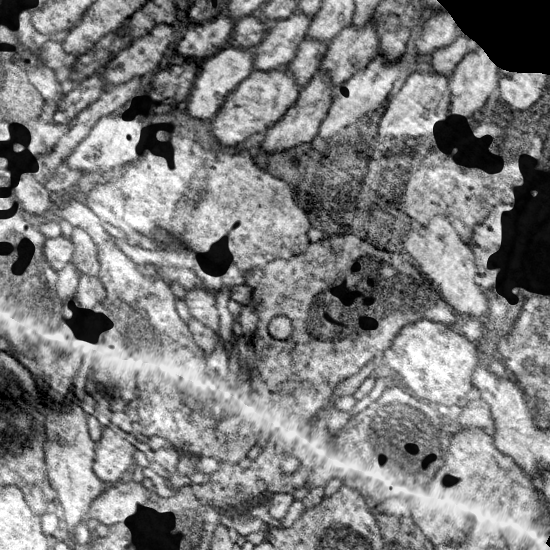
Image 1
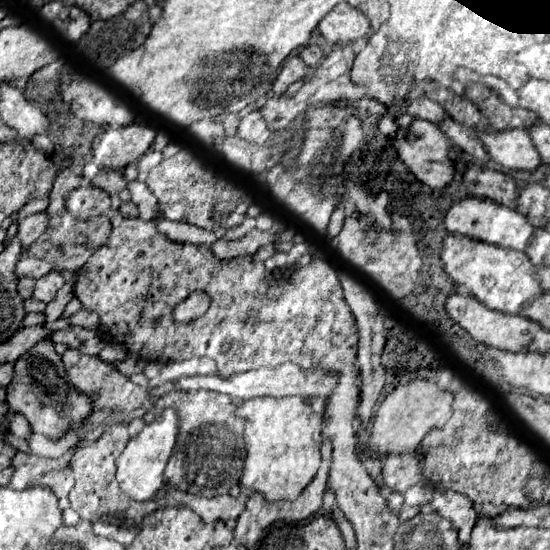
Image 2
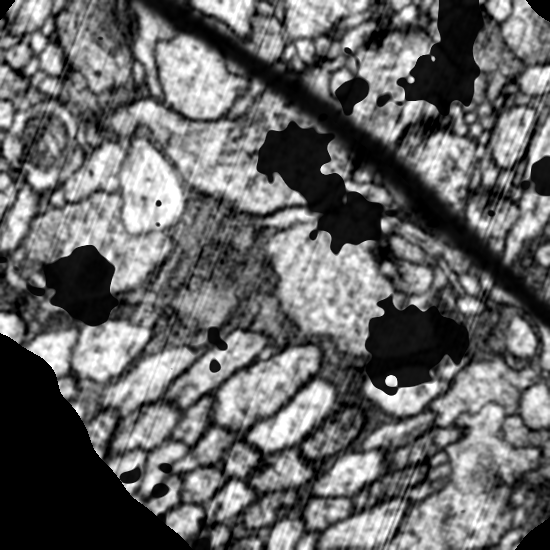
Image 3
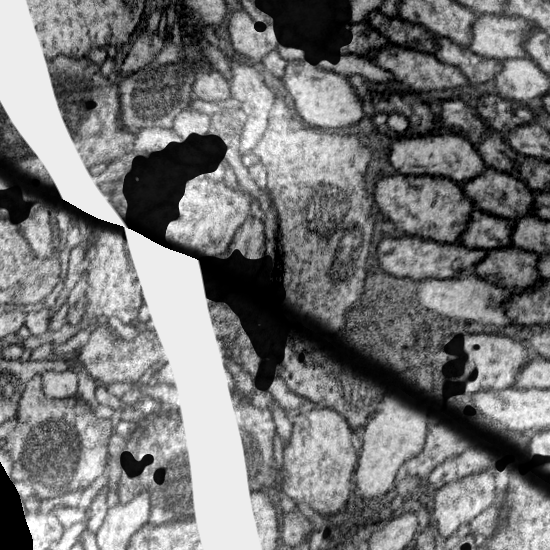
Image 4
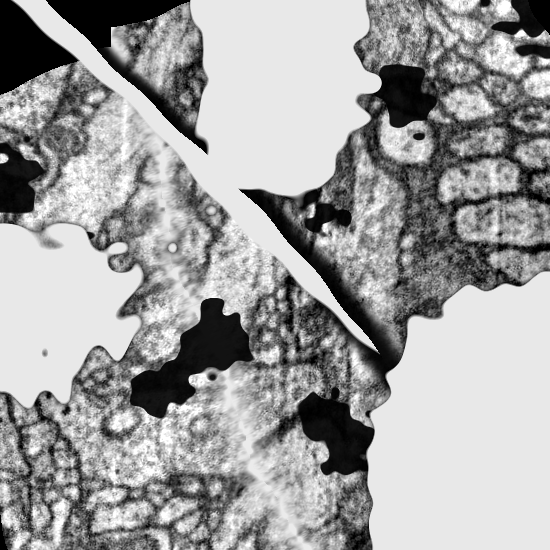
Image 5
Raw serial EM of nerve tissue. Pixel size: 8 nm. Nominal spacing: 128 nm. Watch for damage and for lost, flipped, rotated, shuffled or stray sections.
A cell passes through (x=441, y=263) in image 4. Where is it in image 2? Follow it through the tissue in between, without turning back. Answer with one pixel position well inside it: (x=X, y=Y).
(x=512, y=333)

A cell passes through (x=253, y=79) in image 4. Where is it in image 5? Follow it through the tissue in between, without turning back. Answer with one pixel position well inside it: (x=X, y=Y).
(x=157, y=322)

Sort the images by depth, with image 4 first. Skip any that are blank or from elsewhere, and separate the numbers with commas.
4, 1, 3, 2, 5

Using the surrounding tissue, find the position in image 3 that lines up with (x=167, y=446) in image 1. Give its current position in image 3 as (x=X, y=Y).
(x=458, y=128)

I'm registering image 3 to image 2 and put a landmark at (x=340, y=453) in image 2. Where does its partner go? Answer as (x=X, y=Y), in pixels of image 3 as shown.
(x=166, y=129)

